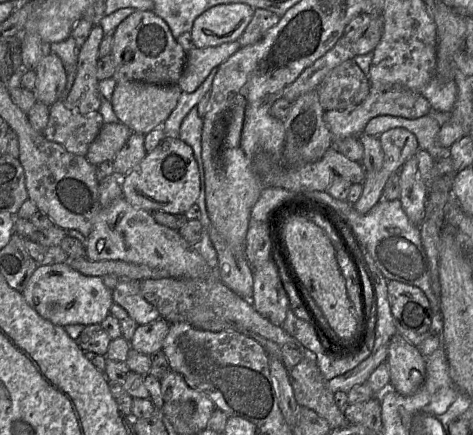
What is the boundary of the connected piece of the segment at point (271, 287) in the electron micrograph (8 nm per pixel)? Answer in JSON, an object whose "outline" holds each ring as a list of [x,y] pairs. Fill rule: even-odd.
{"outline":[[[270,259],[255,268],[253,279],[252,305],[271,323],[282,326],[290,305],[275,261]]]}

